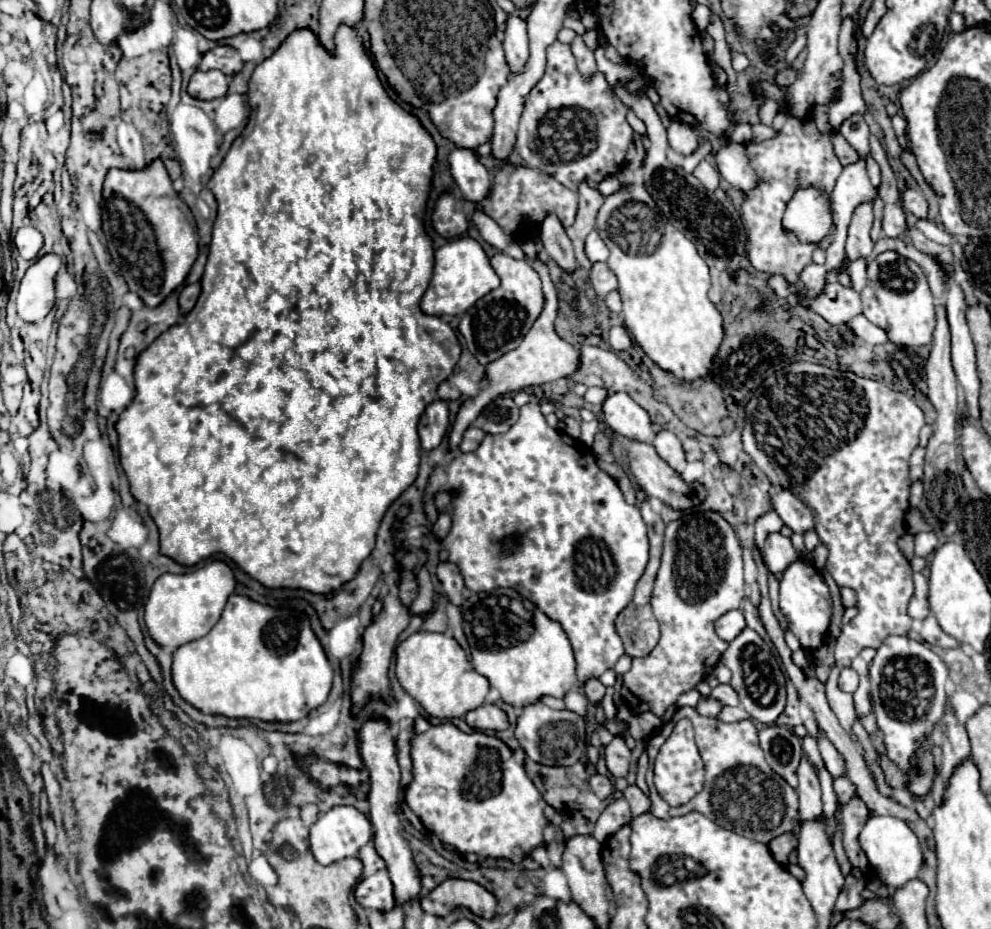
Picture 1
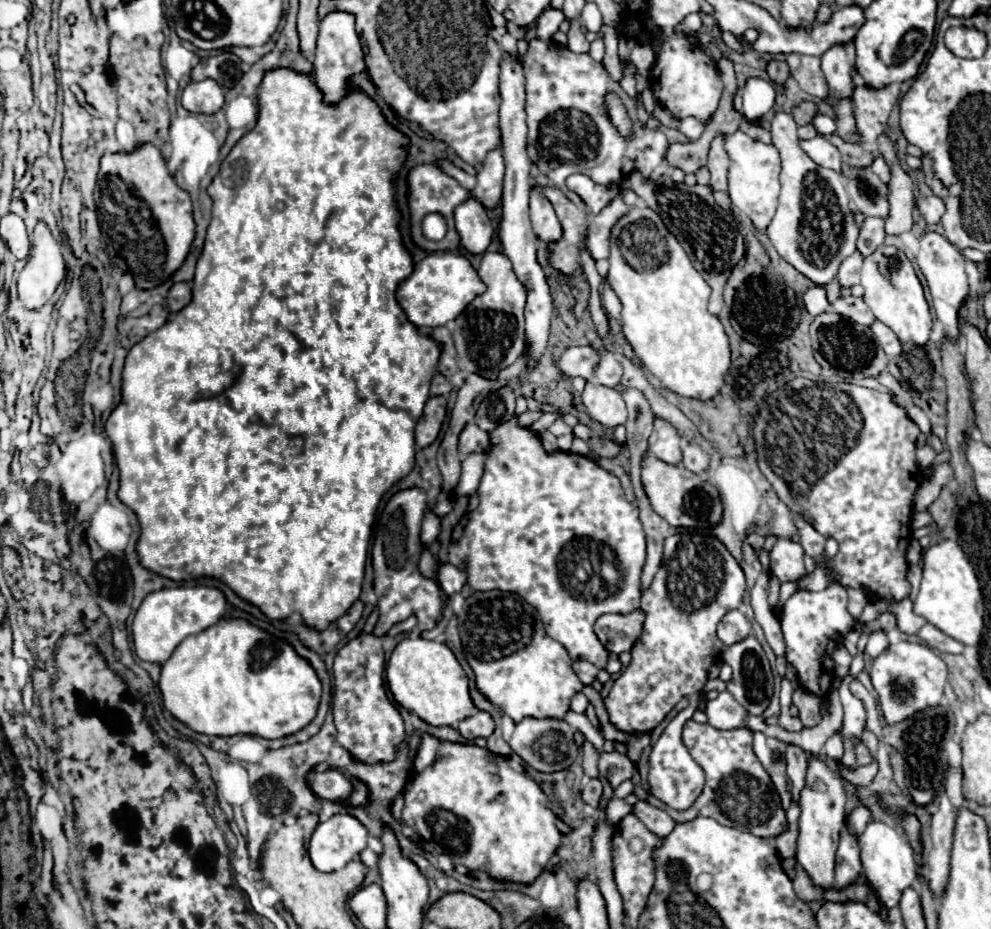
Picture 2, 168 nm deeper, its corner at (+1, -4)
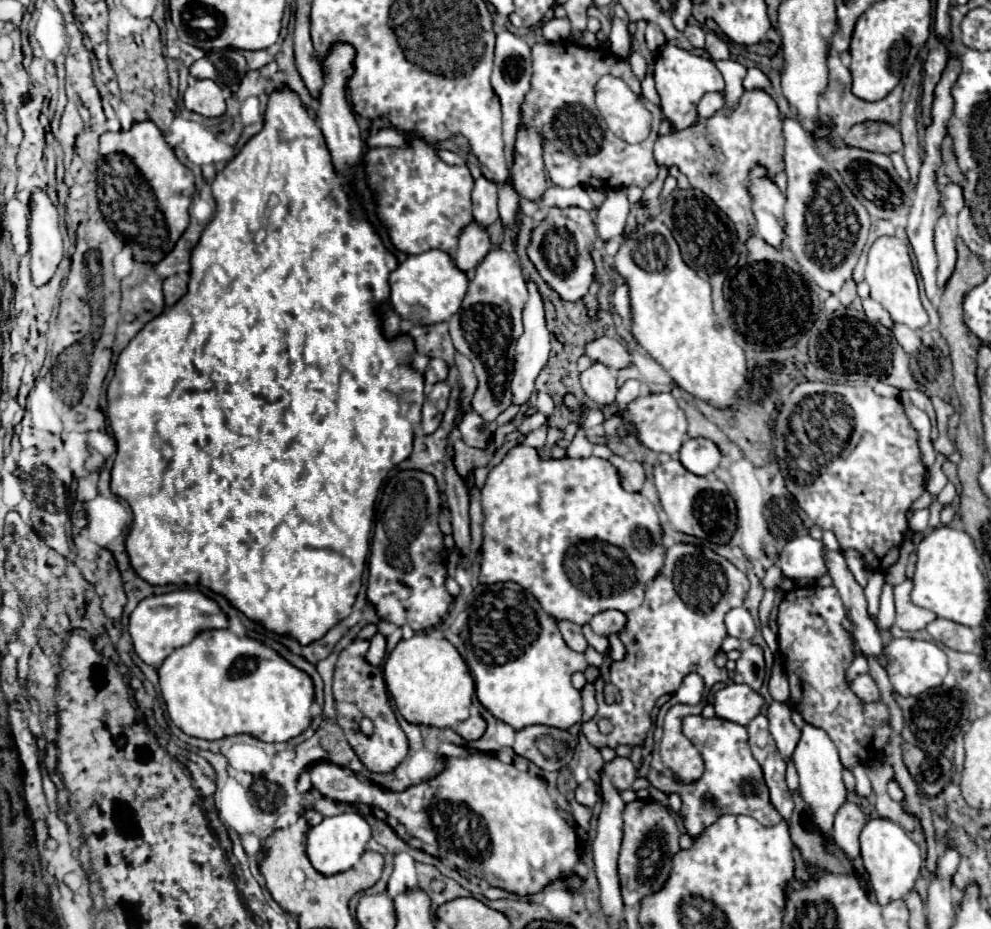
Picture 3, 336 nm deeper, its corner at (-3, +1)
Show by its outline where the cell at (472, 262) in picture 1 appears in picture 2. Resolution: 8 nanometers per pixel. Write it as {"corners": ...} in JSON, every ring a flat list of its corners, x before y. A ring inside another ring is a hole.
{"corners":[[431,252,413,266,411,276,397,286,395,296,411,324,437,328,455,320,465,310,465,306,481,292,485,292,485,284,481,284,475,268,465,256,455,256,449,252]]}

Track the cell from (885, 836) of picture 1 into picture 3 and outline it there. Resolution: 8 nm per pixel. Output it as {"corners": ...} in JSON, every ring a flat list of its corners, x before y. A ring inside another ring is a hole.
{"corners":[[883,817,867,821,867,825,861,831,859,841,861,841,861,857,869,873,869,883,877,897,877,903,887,905,891,901,903,899,913,889,919,877,921,865,923,865,919,847,911,841,911,837,897,823,883,819]]}

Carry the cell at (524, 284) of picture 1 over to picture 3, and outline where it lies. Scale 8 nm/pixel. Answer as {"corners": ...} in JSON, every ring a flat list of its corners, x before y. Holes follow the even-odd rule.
{"corners":[[493,249,479,263,475,277,469,283,469,293,463,299,461,311,449,319,449,333,459,353,471,359,479,387,473,395,473,413,487,423,495,421,511,403,511,375,517,339,521,337,523,323,521,311,527,301,527,285,515,257,503,249]]}

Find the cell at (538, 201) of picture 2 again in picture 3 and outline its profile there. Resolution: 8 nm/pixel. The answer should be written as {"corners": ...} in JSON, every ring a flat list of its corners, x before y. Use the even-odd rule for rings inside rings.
{"corners":[[519,127,515,141,515,189,521,197,529,201,539,201,547,189,547,179,543,173,543,143,533,129]]}

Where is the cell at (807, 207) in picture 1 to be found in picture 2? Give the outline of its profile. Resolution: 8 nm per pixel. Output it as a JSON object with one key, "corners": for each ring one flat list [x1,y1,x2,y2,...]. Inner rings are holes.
{"corners":[[777,112,771,120,773,146,781,156,781,194,777,212,767,228,767,234,783,260,797,272,807,276,817,286,827,286,835,280,841,262,855,252,859,226,849,204,849,194,843,186,843,176,831,168,817,166,799,146,797,124,785,114]]}

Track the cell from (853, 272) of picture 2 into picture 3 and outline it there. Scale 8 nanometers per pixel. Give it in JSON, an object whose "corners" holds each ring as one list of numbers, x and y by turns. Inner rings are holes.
{"corners":[[849,279,849,281,845,281,845,285,841,287,841,291,839,291,839,299,841,299,841,303,851,303,853,299,857,297,857,286,853,279]]}

